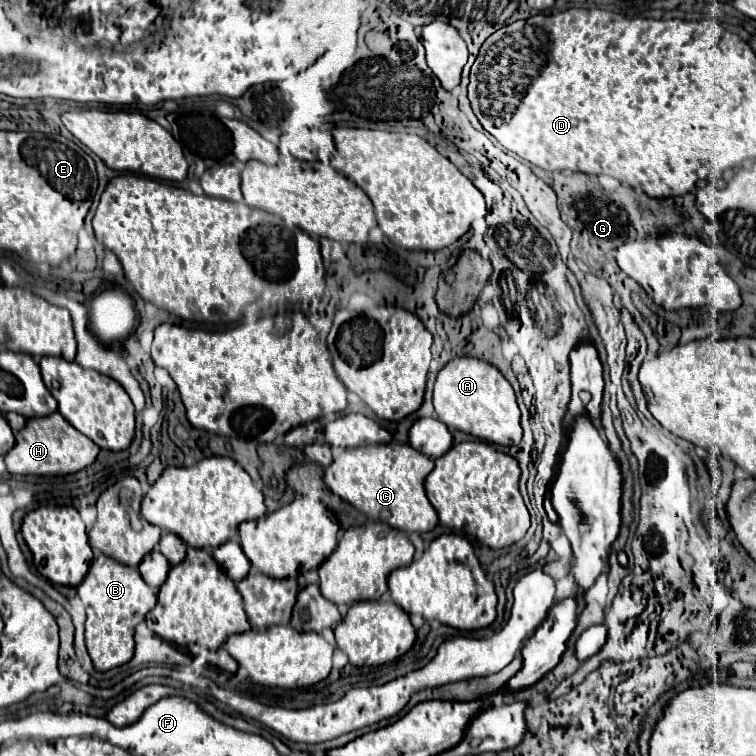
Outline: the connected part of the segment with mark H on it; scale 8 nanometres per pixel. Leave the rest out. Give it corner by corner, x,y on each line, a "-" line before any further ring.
51,413
49,417
27,419
25,427
15,433
15,447
5,455
5,465
7,465
7,471
15,473
15,475
67,475
67,473
75,473
75,471
81,471
83,467
91,465
95,461
97,453
99,453
99,447
93,441
89,441
85,435
77,433
59,413

